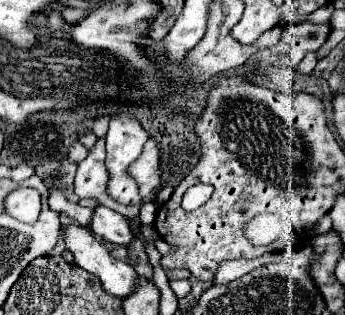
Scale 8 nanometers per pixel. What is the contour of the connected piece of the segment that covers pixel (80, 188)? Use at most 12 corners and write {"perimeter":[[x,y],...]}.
{"perimeter":[[105,138],[77,164],[75,194],[95,198],[127,218],[141,204],[119,204],[107,194]]}

